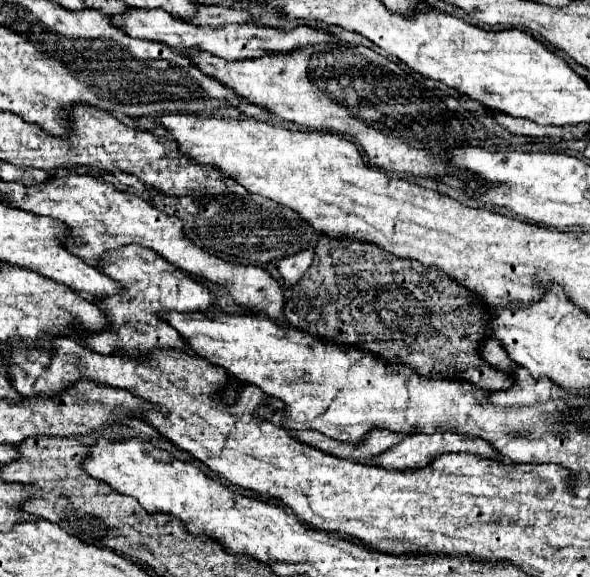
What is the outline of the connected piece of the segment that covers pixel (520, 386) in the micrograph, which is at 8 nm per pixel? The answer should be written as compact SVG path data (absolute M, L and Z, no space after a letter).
M527 369L517 371L517 381L507 391L491 391L487 401L495 407L521 407L521 405L535 405L551 401L551 387L549 379L533 379Z

